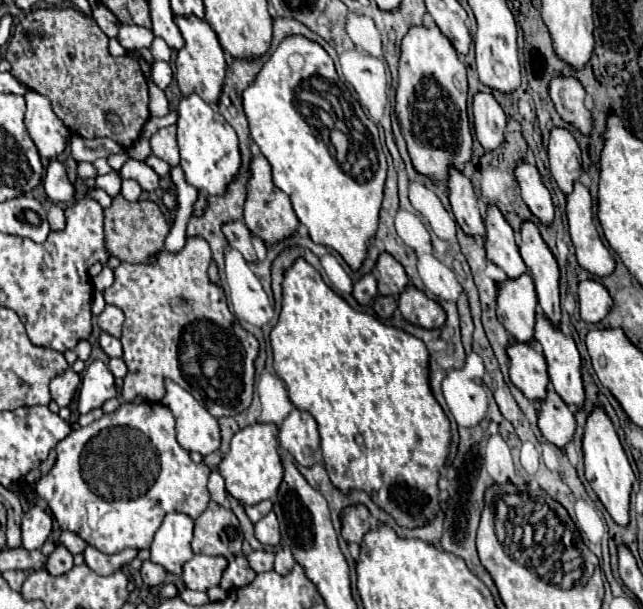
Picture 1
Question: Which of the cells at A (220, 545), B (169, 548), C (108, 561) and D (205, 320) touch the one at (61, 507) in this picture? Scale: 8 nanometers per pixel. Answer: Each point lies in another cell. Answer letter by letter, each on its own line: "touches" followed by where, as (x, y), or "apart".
A: touches (204, 510)
B: touches (162, 521)
C: touches (111, 554)
D: touches (154, 401)

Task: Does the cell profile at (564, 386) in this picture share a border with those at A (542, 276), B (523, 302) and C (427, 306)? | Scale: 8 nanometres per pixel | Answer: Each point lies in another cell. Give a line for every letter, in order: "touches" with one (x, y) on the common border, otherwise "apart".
A: touches (549, 320)
B: touches (533, 329)
C: apart

